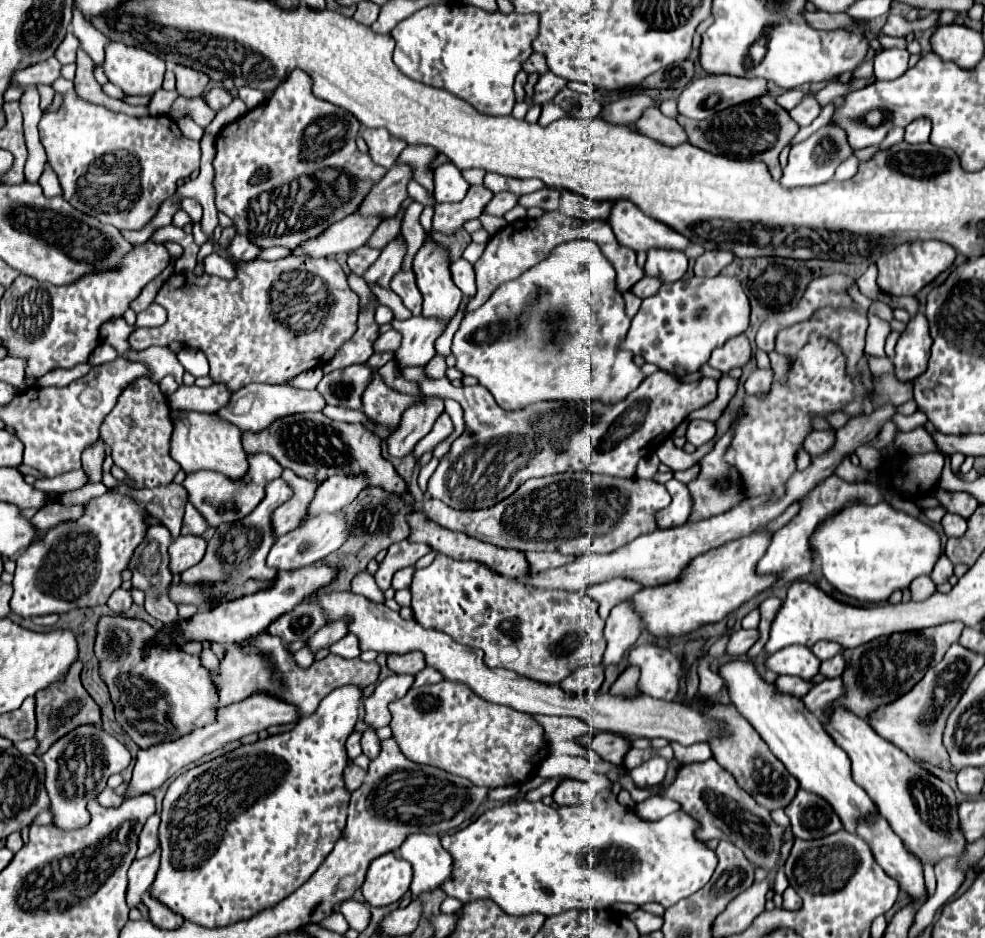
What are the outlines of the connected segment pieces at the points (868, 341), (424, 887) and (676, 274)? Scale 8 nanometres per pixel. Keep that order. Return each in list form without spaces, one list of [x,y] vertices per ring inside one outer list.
[[[869,314],[869,328],[867,328],[867,336],[865,336],[865,350],[873,356],[883,356],[883,346],[885,346],[885,338],[891,332],[889,324],[873,314]]]
[[[409,836],[409,840],[405,840],[405,844],[399,848],[399,856],[413,866],[411,892],[415,896],[423,892],[435,892],[441,888],[443,882],[451,878],[453,858],[441,846],[437,836]]]
[[[653,250],[647,252],[645,274],[655,276],[661,282],[677,282],[687,270],[687,256],[683,252],[665,252]]]

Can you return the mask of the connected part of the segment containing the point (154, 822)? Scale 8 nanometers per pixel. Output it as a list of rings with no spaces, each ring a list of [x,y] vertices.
[[[153,814],[149,816],[149,820],[145,822],[141,834],[139,834],[139,850],[137,850],[137,858],[145,858],[149,854],[155,852],[159,840],[157,840],[157,828],[159,828],[159,816]]]

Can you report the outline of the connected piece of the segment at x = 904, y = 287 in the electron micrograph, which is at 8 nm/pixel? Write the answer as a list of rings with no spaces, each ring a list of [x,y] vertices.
[[[927,240],[927,242],[903,244],[885,252],[877,260],[877,268],[879,268],[877,284],[881,292],[891,296],[915,296],[923,286],[931,284],[941,272],[945,272],[955,262],[955,258],[957,258],[957,252],[945,242]]]

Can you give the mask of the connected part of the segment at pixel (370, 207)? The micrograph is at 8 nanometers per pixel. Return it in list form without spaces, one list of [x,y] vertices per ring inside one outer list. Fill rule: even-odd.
[[[395,164],[387,174],[377,182],[365,204],[361,204],[359,214],[363,216],[389,216],[393,218],[401,202],[407,198],[407,184],[413,180],[413,168],[409,164]]]

